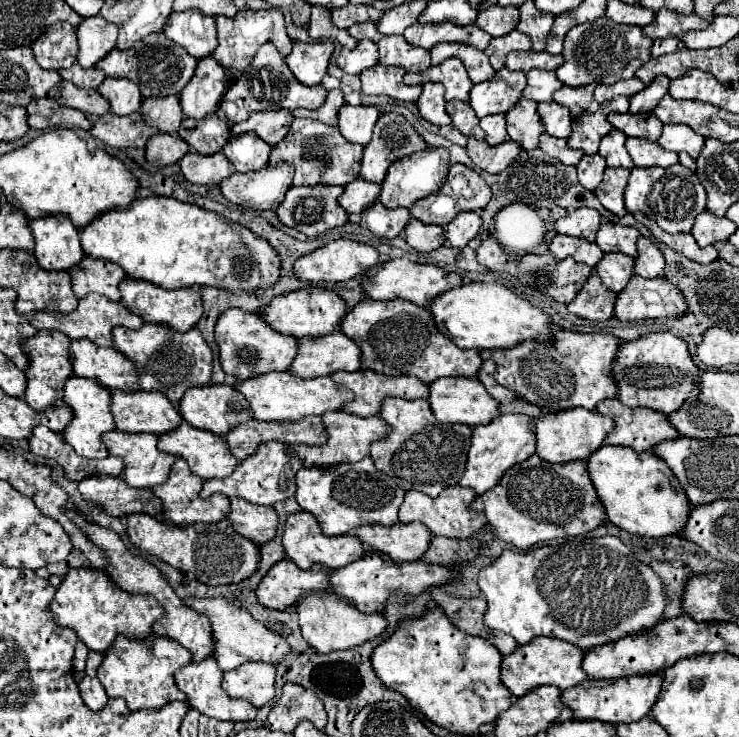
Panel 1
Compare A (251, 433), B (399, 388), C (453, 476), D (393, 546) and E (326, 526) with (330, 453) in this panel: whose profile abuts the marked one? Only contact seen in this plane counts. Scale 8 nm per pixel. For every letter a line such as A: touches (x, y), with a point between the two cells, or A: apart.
A: touches (315, 444)
B: touches (357, 414)
C: touches (384, 437)
D: apart
E: touches (335, 464)

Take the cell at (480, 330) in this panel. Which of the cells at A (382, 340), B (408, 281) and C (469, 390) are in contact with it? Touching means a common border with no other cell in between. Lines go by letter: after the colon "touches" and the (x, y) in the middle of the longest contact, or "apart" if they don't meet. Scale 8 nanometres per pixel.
A: touches (447, 336)
B: touches (443, 292)
C: apart

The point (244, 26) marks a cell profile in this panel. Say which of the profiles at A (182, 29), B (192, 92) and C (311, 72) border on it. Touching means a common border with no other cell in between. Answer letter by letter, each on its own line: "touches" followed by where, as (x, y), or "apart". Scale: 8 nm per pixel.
A: touches (216, 36)
B: touches (221, 67)
C: touches (291, 49)

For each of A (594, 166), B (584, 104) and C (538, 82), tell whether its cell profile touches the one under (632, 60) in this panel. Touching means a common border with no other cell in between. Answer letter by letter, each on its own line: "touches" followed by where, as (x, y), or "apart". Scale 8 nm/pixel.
A: apart
B: touches (579, 86)
C: touches (558, 77)

